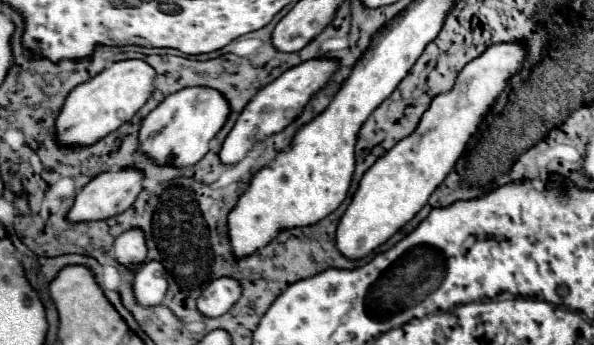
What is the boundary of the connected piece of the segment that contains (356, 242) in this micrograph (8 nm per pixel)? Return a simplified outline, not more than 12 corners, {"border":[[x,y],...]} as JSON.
{"border":[[494,44],[362,176],[334,240],[368,256],[416,216],[522,64]]}

